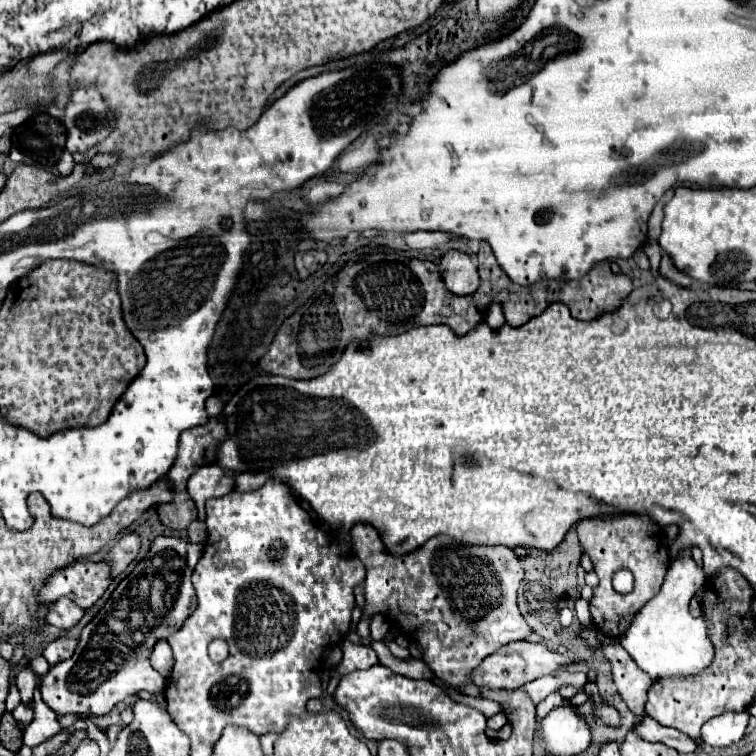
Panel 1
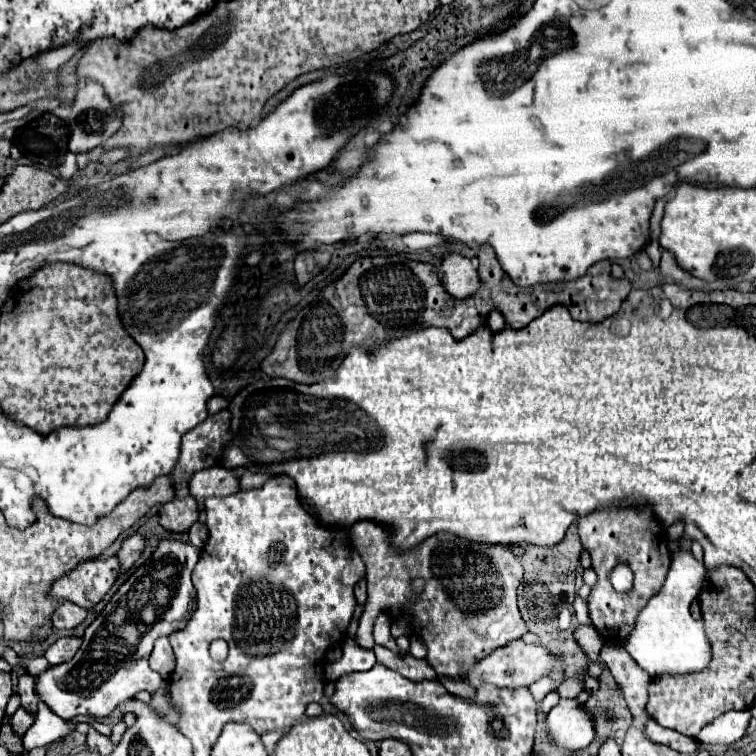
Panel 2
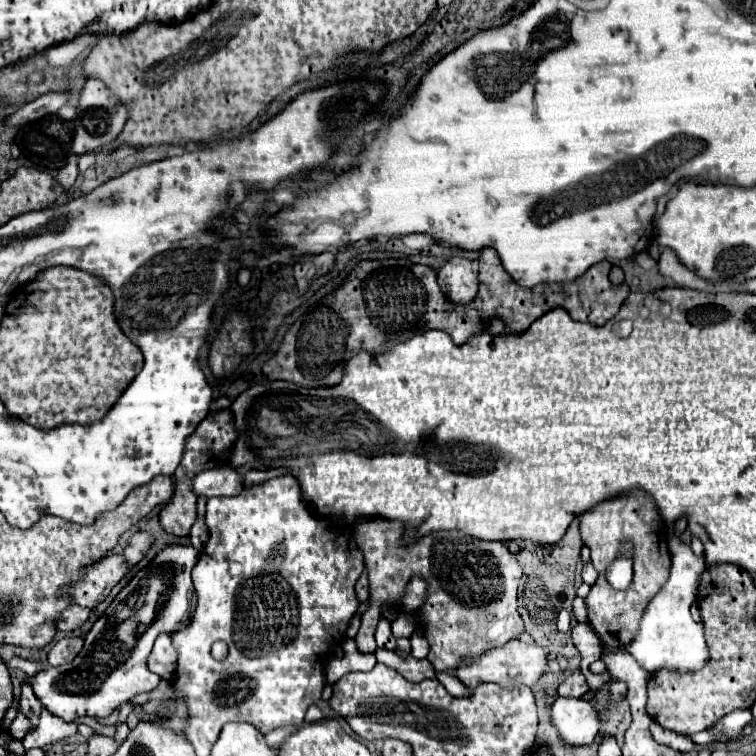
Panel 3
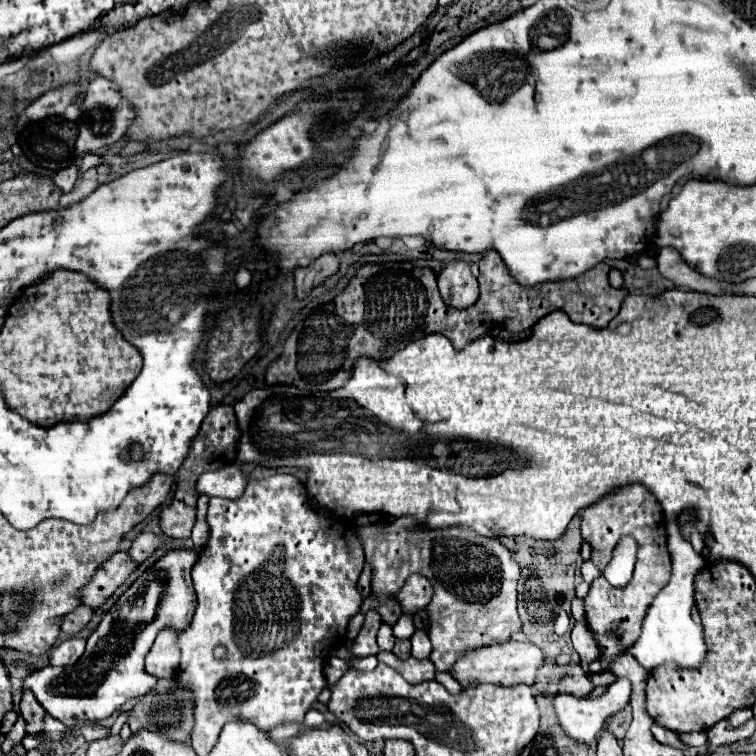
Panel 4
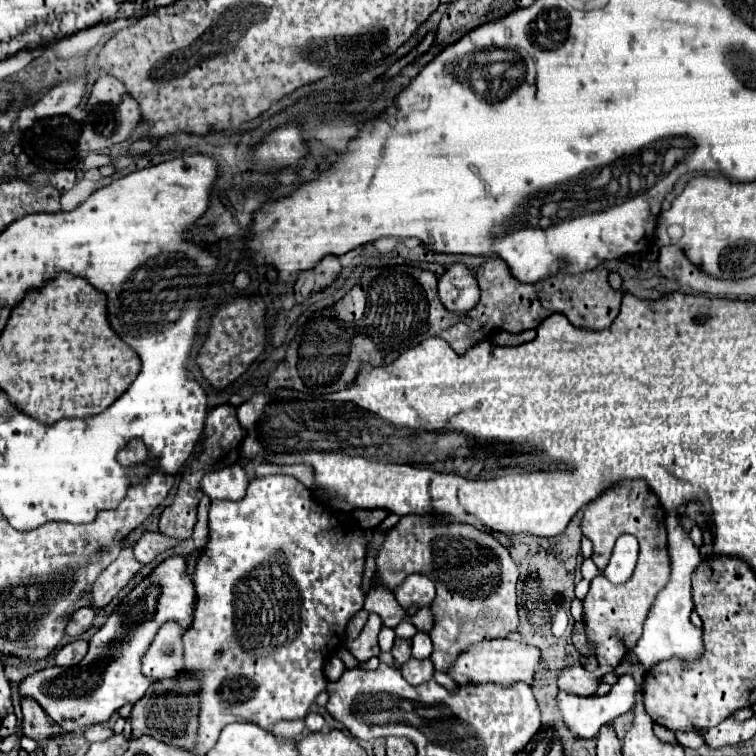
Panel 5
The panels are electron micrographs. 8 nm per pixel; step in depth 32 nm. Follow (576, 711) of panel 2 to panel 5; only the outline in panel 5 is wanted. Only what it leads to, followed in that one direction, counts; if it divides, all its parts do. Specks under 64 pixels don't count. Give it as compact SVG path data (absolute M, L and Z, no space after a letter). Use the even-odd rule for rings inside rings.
M620 676L620 680L612 686L612 690L606 696L598 696L598 698L580 698L576 694L568 694L568 692L560 692L558 694L558 710L562 714L564 724L570 728L570 732L576 738L582 740L592 740L602 724L612 722L616 716L632 710L634 704L634 694L636 694L636 684L632 684L632 676Z

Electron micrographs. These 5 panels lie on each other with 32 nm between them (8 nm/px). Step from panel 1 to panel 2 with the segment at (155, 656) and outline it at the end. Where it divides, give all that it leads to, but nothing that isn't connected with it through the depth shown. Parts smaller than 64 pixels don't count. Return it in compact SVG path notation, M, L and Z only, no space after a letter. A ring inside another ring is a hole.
M162 636L160 640L156 640L154 650L150 654L150 666L152 670L156 670L164 680L168 680L168 676L172 674L174 668L174 654L172 654L172 646L168 642L166 636Z

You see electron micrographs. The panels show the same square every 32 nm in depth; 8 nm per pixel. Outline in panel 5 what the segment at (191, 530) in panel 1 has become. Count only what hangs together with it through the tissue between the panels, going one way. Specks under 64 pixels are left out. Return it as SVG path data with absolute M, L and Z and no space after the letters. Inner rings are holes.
M204 496L198 504L198 522L196 522L194 534L192 534L192 540L194 540L198 552L202 552L204 544L208 542L208 504L210 504L208 496Z

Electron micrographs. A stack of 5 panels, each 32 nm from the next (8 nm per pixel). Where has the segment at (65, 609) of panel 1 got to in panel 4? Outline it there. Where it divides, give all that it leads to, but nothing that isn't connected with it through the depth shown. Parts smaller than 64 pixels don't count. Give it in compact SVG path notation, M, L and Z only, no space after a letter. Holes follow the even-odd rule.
M76 606L72 612L62 616L62 626L60 628L66 634L76 634L76 632L80 632L90 622L90 616L92 616L92 608Z

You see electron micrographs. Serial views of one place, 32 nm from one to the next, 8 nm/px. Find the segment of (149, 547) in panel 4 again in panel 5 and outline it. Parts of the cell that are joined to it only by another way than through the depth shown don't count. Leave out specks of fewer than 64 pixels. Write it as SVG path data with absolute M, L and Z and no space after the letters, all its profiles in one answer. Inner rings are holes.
M144 532L140 536L140 540L132 546L132 550L134 550L134 556L136 556L138 562L148 564L148 562L154 560L156 554L164 552L166 548L174 546L176 542L178 542L176 538L168 538L168 536L160 534L160 532Z

